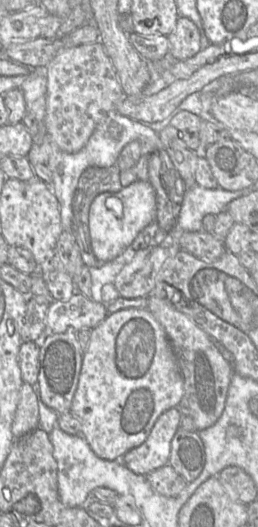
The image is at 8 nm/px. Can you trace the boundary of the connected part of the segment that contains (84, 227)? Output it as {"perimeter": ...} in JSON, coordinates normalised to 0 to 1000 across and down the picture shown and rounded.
{"perimeter":[[[453,311],[426,317],[353,315],[333,319],[310,332],[298,355],[279,380],[279,417],[271,425],[271,440],[291,450],[306,467],[306,476],[322,499],[337,507],[384,507],[395,499],[364,484],[353,467],[353,450],[345,440],[345,397],[364,376],[399,364],[457,364],[477,353],[465,347],[465,319]]]}

